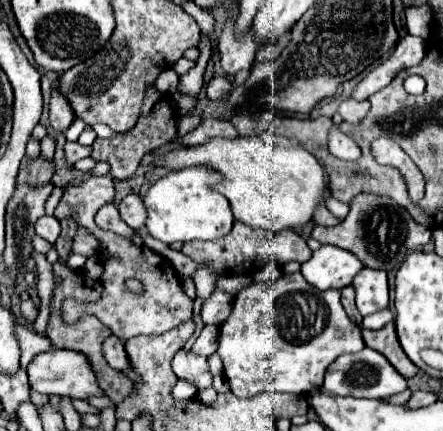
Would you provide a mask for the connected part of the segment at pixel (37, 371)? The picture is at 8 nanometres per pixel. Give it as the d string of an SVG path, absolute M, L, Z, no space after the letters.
M50 350L44 354L38 354L34 358L34 362L28 366L28 378L30 378L30 386L36 392L42 394L60 394L60 396L74 396L80 400L88 400L92 396L106 396L106 392L98 386L96 374L90 368L90 362L86 360L86 356L82 352L74 352L74 350Z

